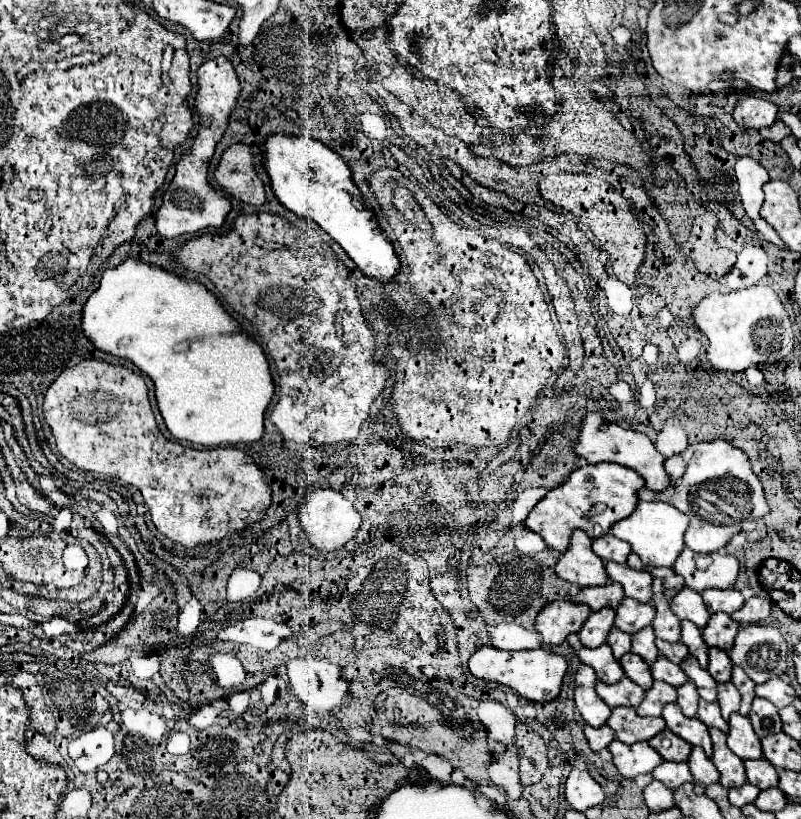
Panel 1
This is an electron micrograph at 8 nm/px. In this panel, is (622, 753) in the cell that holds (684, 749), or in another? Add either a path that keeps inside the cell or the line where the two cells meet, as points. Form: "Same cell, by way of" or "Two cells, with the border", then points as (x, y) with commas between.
Two cells, with the border (648, 741), (648, 743), (652, 746), (652, 749), (655, 749), (656, 753), (659, 753), (660, 757), (664, 758), (664, 761)

